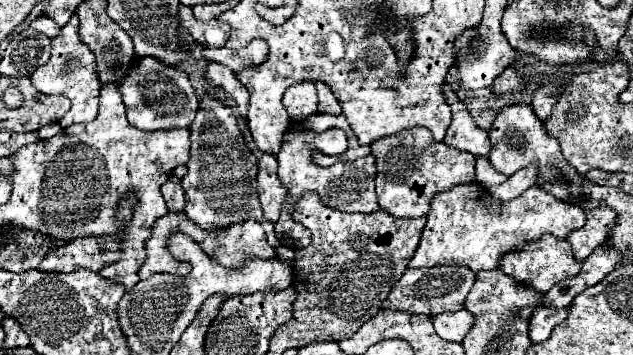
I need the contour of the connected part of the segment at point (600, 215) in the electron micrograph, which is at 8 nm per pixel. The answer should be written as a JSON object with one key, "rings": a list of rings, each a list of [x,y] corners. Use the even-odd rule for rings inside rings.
{"rings":[[[600,205],[594,211],[588,211],[586,217],[588,219],[584,229],[576,229],[574,233],[568,235],[573,255],[580,261],[584,261],[592,253],[592,249],[604,243],[608,233],[616,225],[616,213],[606,205]]]}

